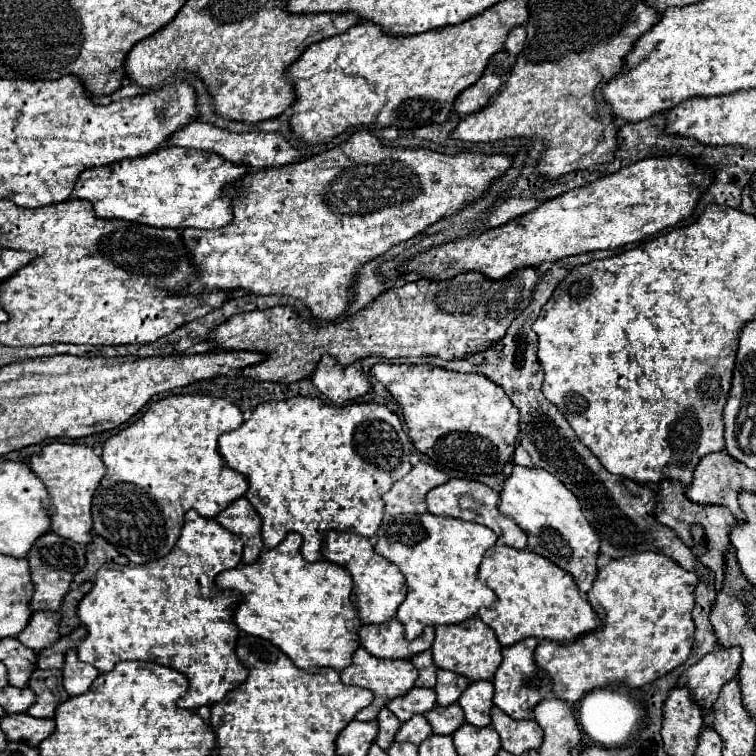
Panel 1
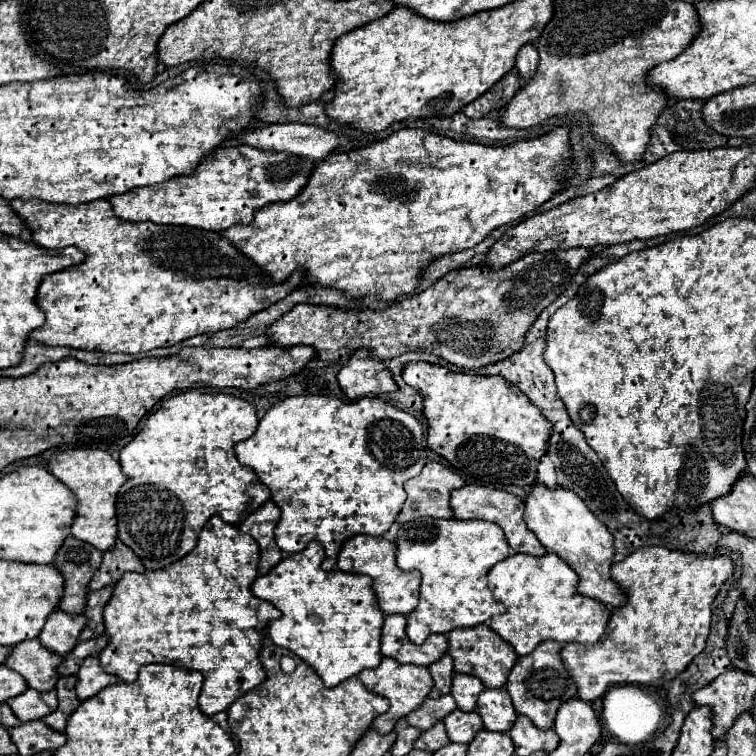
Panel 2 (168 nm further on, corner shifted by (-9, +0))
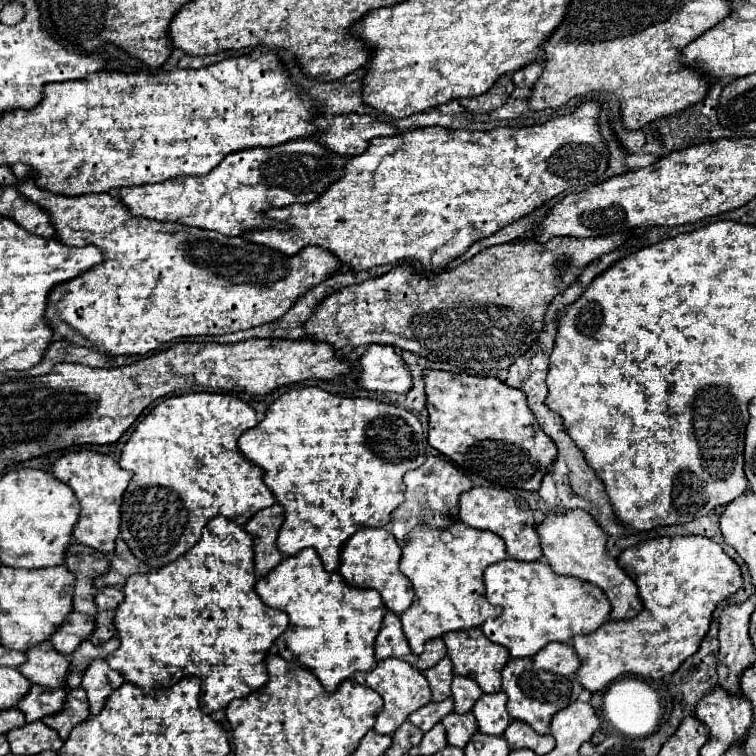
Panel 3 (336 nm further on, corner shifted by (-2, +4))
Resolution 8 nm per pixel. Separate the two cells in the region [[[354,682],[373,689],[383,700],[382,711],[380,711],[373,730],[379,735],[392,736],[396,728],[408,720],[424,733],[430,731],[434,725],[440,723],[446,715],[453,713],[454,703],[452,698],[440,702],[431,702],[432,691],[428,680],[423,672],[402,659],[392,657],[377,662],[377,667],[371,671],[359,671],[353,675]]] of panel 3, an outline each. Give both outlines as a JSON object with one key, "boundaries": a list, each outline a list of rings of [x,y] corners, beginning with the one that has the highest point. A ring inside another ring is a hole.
{"boundaries":[[[[395,657],[377,662],[377,667],[371,671],[355,673],[352,679],[360,685],[373,689],[382,697],[382,711],[373,728],[379,735],[392,736],[396,732],[396,728],[402,725],[409,715],[432,700],[432,691],[423,672]]],[[[452,698],[440,702],[430,702],[426,706],[414,711],[414,713],[408,716],[407,720],[426,733],[434,725],[440,723],[446,715],[453,713],[453,707]]]]}

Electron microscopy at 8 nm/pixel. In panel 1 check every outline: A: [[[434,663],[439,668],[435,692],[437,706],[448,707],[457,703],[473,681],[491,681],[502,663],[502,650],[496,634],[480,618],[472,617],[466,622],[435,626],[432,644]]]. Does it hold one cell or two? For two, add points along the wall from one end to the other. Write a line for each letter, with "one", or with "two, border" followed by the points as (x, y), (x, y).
A: two, border (439, 668), (453, 670), (463, 675), (470, 682)

